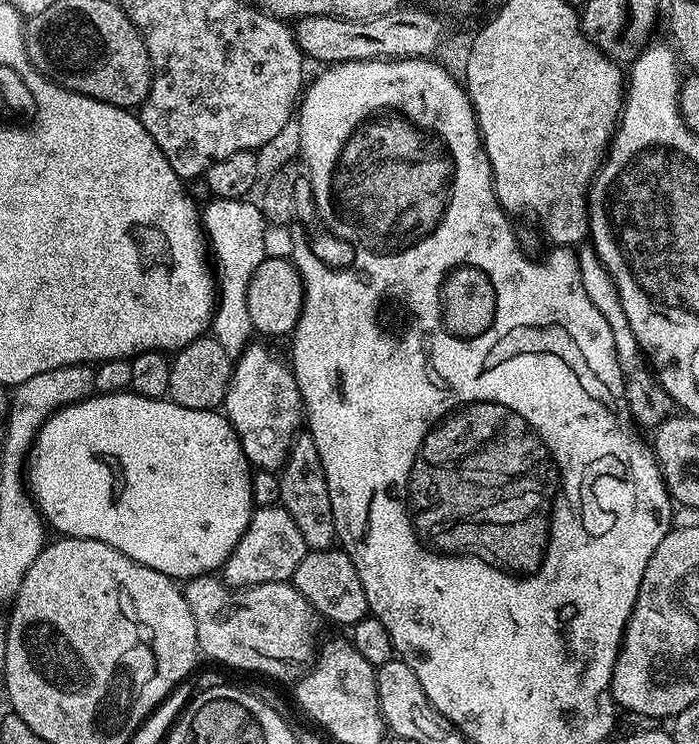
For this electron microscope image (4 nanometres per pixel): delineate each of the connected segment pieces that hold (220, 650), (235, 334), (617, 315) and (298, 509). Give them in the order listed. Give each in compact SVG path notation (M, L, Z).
M209 574L206 576L195 576L193 580L187 581L183 585L182 591L186 602L190 606L190 614L194 614L196 643L203 655L205 652L210 659L217 660L218 663L225 664L228 668L241 668L244 672L261 672L264 676L277 676L278 679L289 680L289 682L303 676L312 667L318 655L318 640L316 644L316 635L320 632L322 617L314 610L314 606L310 606L310 602L306 602L306 598L302 598L302 594L298 594L298 590L290 582L266 582L265 584L252 584L249 588L230 588L224 583L223 579Z
M212 198L209 201L209 204L203 205L202 208L202 227L207 247L210 249L210 260L214 265L214 279L218 289L210 334L222 345L226 354L236 358L248 347L254 336L247 310L247 287L250 286L254 272L266 257L264 235L269 225L260 212L259 203L251 199Z
M581 243L575 249L574 255L580 267L580 281L586 290L586 298L590 298L590 302L594 302L594 306L598 306L598 310L602 310L602 318L606 318L606 323L610 326L610 334L614 334L614 350L618 354L618 362L624 375L624 397L628 403L630 414L641 429L655 429L656 425L673 415L672 399L655 379L650 378L649 365L634 338L634 330L630 330L630 322L626 322L626 310L622 310L618 290L606 270L606 266L602 266L598 254L592 249L591 243Z
M307 430L292 439L288 457L278 472L280 478L279 507L285 508L294 518L298 531L310 550L326 550L337 543L334 526L334 510L330 506L330 490L326 486L326 474L322 470L322 458L318 458L318 446Z

